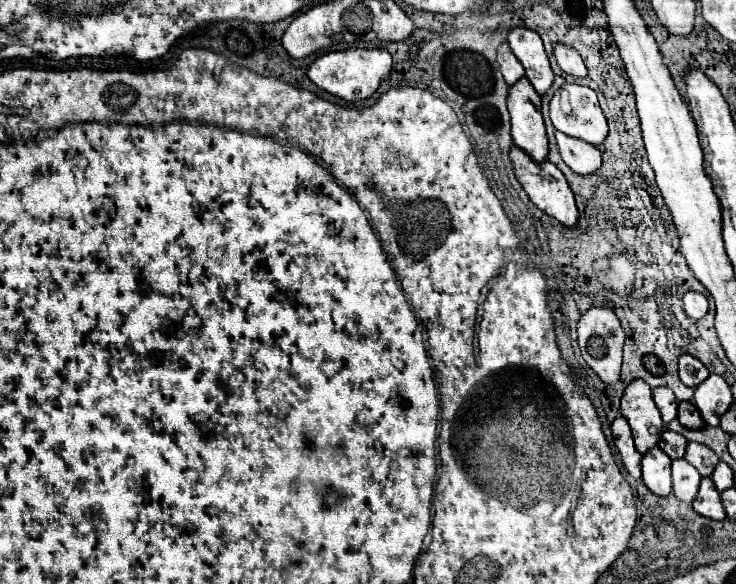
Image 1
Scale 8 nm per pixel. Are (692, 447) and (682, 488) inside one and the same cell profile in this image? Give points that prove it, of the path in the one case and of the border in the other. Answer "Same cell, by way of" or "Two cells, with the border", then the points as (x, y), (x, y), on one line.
Two cells, with the border (684, 457), (685, 460), (689, 462), (689, 464), (692, 464), (697, 469), (697, 472), (699, 472), (699, 474), (701, 474), (702, 477)

